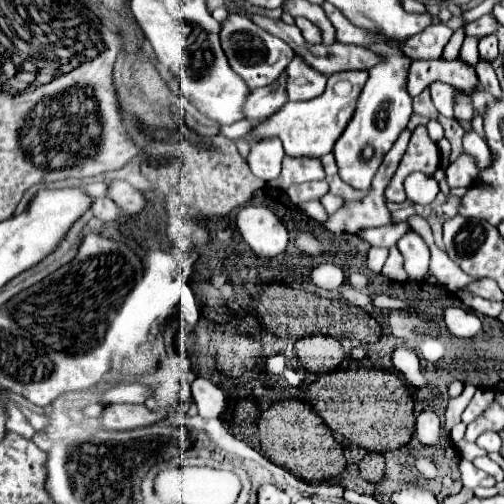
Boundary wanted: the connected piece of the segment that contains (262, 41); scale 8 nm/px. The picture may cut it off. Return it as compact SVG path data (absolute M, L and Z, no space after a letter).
M227 15L227 19L221 23L219 39L221 39L221 47L229 59L231 69L239 77L243 77L249 89L257 89L257 87L265 87L273 83L285 71L285 67L294 56L294 51L283 39L271 35L241 15Z

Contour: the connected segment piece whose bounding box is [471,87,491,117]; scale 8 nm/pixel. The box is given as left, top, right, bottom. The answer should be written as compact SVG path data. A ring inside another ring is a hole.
M481 87L471 95L471 99L473 99L473 107L481 117L485 117L485 108L487 103L491 100L490 95L486 91L481 91Z

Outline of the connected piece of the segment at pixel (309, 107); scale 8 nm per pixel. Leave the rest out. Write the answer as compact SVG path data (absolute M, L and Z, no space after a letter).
M335 73L327 79L327 89L323 95L303 101L303 103L287 103L279 113L265 119L259 127L253 129L253 137L279 137L283 149L291 157L323 157L327 155L335 141L341 137L345 127L349 125L361 89L367 81L367 73Z

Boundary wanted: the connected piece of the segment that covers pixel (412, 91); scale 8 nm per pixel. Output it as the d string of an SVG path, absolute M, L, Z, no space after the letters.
M459 59L413 61L409 67L409 75L407 75L407 93L411 97L417 97L427 85L431 85L431 81L449 83L467 95L471 95L479 85L475 69L471 69L471 65L463 65Z

